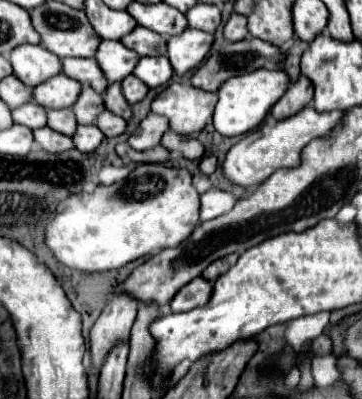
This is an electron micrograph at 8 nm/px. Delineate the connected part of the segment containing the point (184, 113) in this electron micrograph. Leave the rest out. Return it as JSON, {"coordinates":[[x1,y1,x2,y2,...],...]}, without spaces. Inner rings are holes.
{"coordinates":[[171,83,155,97,151,111,165,115,173,131,191,135,199,133,211,121,215,103,217,93,209,93,185,83]]}

